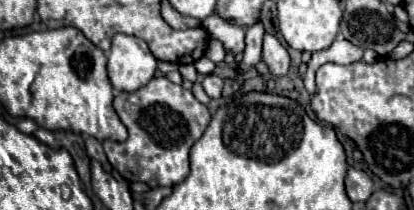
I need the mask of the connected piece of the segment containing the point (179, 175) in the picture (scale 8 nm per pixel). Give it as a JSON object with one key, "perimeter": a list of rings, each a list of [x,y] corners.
{"perimeter":[[[165,76],[153,78],[135,92],[119,92],[115,96],[115,112],[129,130],[129,138],[121,144],[103,142],[111,166],[129,183],[144,182],[155,188],[173,187],[189,176],[189,150],[203,136],[211,122],[211,114],[191,90],[169,82]]]}

